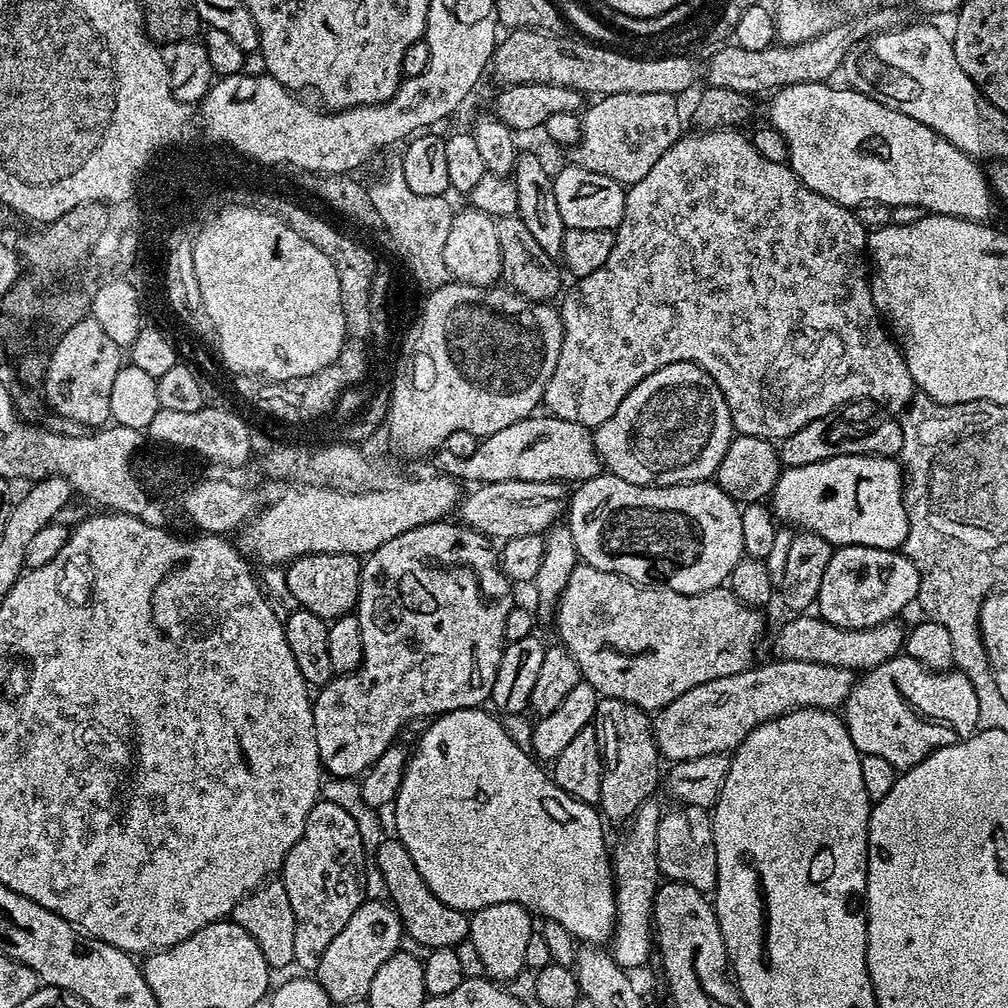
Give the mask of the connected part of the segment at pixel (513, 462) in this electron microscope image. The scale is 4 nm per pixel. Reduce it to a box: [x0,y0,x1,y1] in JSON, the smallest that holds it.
[448,414,602,484]

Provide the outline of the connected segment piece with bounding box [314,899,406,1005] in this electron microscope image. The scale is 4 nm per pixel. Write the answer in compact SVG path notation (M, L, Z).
M365 899L358 906L354 918L342 926L342 934L326 946L326 954L322 954L322 962L314 970L315 979L322 990L337 1005L347 1000L367 997L370 982L374 982L374 974L378 974L378 966L386 962L386 958L401 951L400 939L405 939L404 925L391 903L384 900Z

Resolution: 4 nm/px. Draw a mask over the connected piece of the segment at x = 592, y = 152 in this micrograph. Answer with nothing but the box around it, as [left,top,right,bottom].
[575,94,682,184]

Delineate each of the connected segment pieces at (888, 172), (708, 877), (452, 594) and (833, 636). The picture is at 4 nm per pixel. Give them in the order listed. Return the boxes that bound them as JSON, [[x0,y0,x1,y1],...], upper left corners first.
[[767,82,994,222],[656,806,718,894],[312,519,514,776],[772,614,906,672]]

